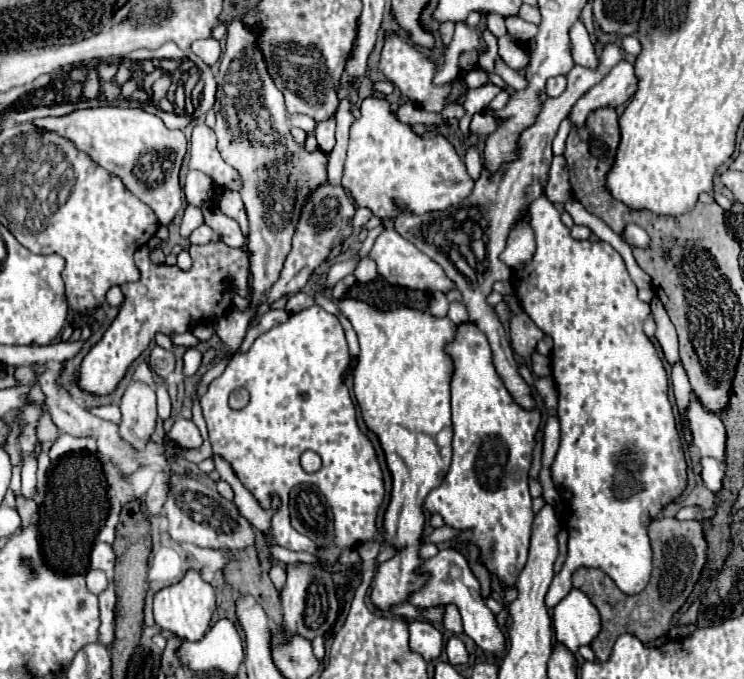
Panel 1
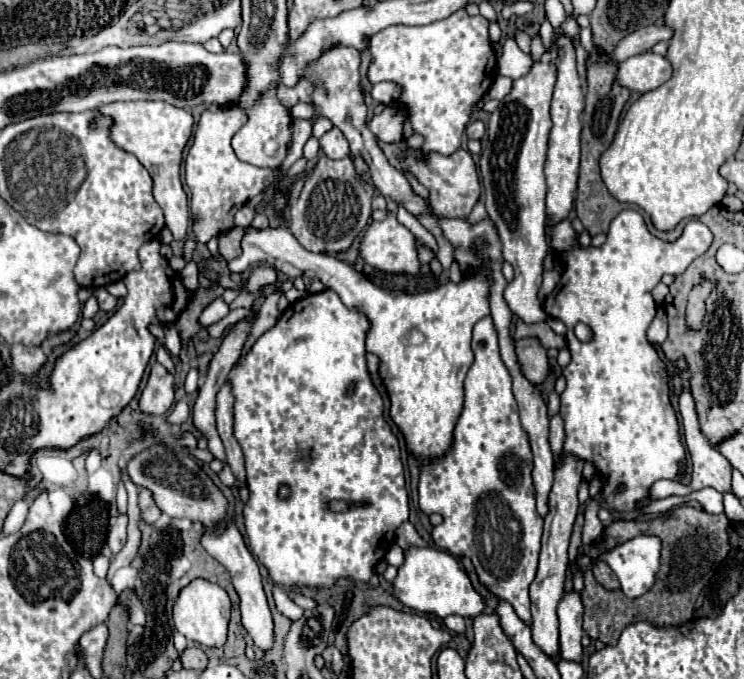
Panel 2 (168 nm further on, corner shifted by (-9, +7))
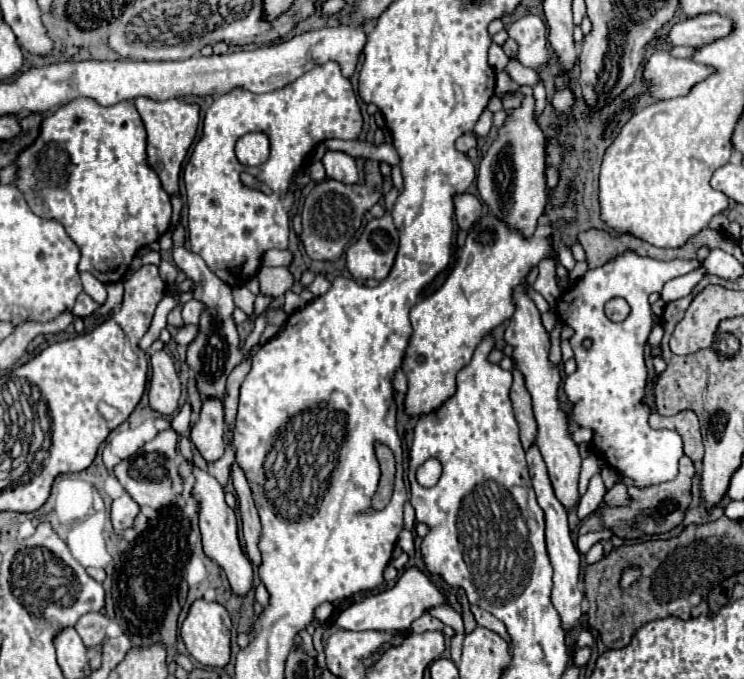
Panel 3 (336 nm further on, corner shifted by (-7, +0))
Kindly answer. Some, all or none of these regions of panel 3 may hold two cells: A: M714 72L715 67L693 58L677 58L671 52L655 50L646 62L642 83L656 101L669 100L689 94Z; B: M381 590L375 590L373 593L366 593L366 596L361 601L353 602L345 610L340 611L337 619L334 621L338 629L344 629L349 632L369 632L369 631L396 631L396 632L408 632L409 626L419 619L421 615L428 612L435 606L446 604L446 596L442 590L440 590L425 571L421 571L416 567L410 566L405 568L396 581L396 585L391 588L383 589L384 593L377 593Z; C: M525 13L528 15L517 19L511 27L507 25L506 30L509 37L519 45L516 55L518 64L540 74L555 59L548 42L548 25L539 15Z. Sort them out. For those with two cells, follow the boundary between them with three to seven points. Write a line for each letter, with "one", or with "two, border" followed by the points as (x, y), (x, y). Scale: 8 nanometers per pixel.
A: one
B: one
C: one

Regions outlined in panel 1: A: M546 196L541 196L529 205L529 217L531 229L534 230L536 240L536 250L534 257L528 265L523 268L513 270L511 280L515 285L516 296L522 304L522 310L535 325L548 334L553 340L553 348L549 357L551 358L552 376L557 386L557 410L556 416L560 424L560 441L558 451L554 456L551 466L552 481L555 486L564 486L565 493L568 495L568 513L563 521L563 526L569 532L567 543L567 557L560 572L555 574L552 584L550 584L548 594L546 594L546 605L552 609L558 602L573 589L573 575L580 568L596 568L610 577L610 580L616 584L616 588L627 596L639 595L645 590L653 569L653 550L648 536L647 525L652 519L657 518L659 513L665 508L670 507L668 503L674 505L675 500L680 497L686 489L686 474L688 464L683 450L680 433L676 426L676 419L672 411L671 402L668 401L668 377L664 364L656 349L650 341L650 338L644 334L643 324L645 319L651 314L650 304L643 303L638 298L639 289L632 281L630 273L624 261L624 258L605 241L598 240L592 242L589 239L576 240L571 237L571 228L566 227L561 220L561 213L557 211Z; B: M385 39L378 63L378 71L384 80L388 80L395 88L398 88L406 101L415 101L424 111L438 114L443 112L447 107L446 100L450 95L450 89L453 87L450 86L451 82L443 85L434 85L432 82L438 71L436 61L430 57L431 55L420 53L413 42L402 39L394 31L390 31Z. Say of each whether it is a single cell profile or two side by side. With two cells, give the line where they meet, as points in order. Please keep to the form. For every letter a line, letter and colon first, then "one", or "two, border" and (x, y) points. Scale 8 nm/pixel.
A: one
B: one

